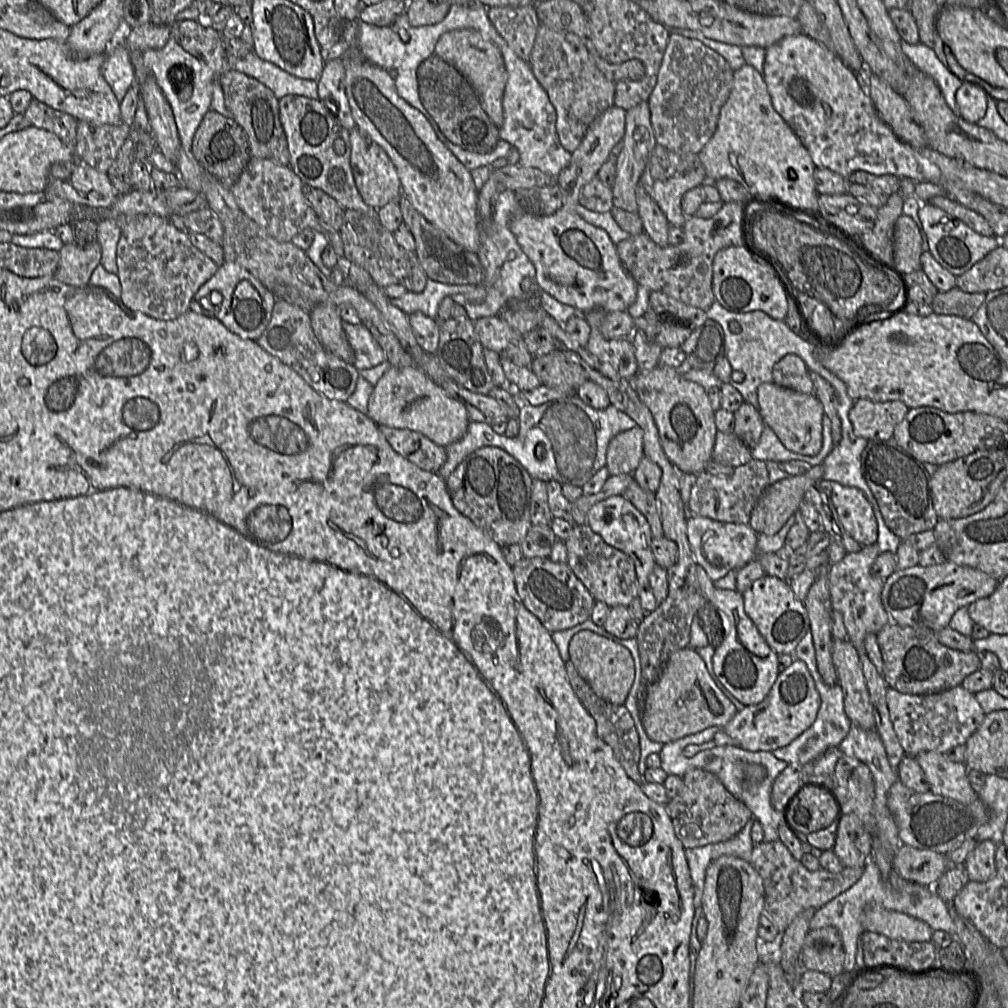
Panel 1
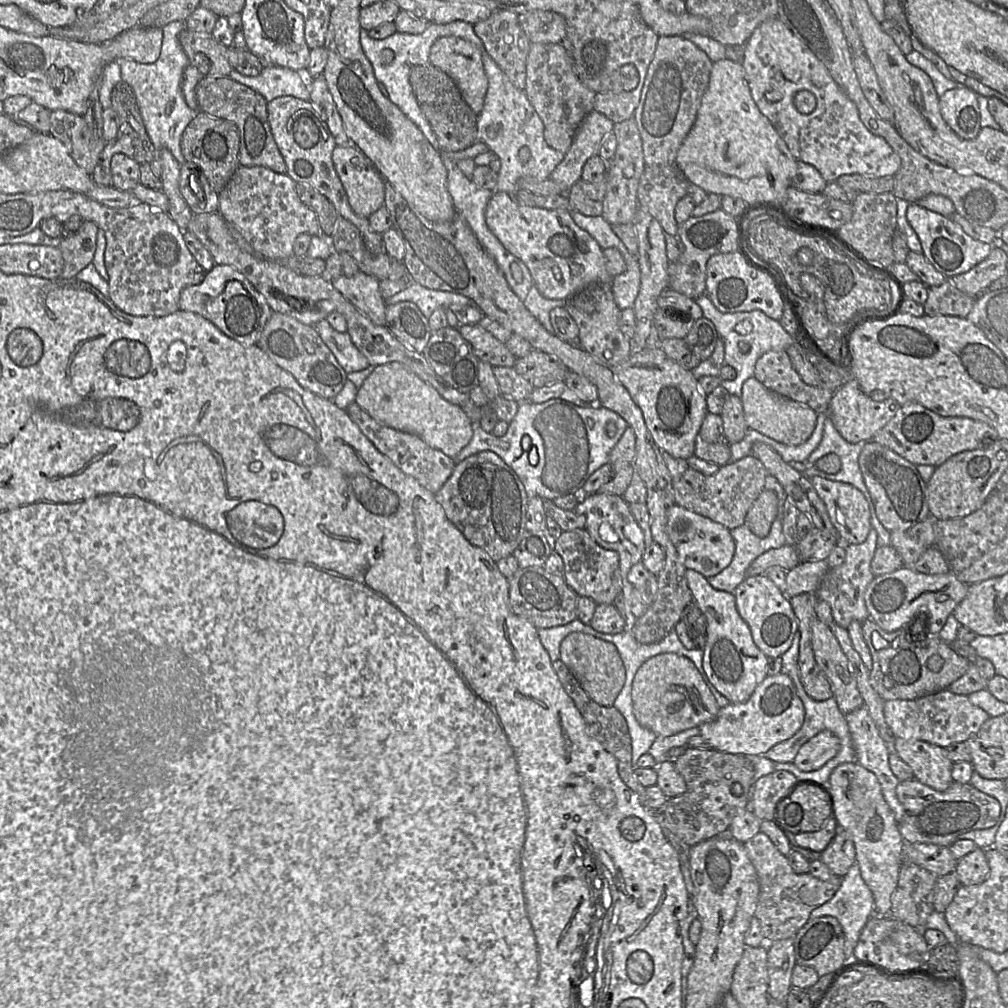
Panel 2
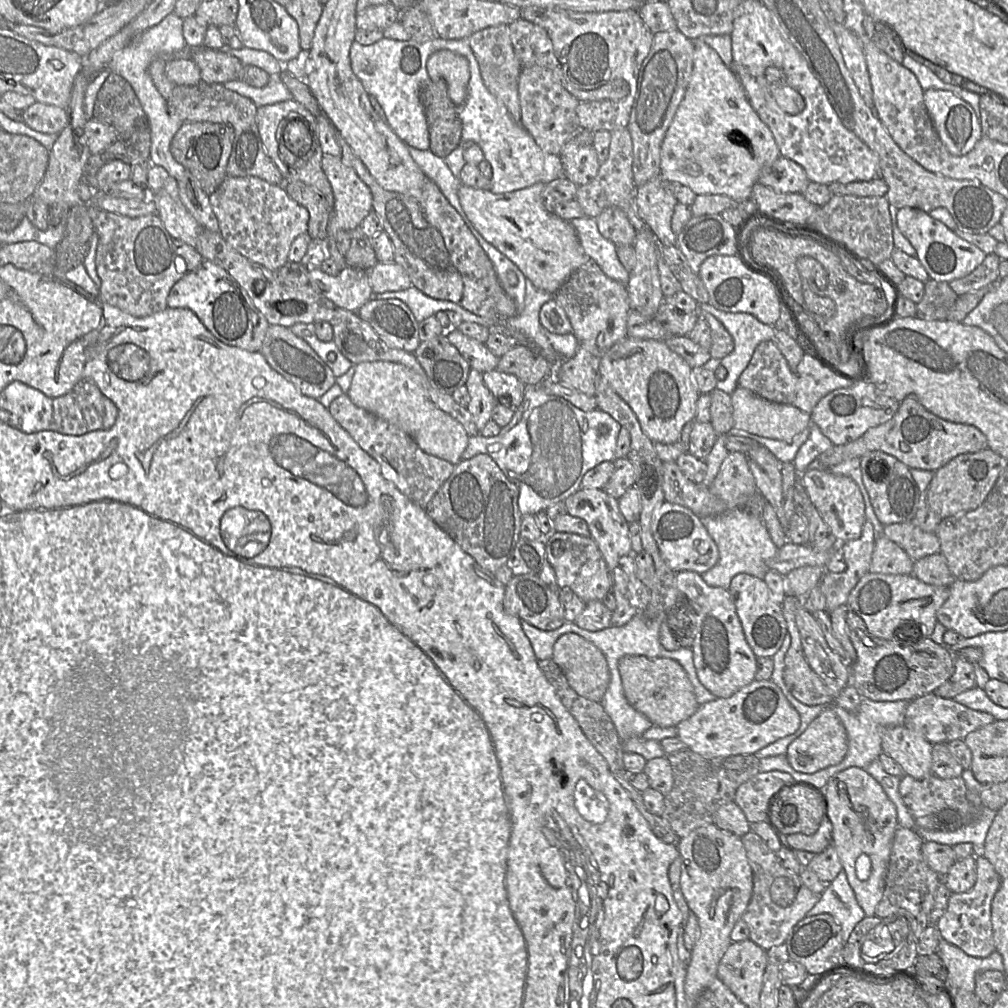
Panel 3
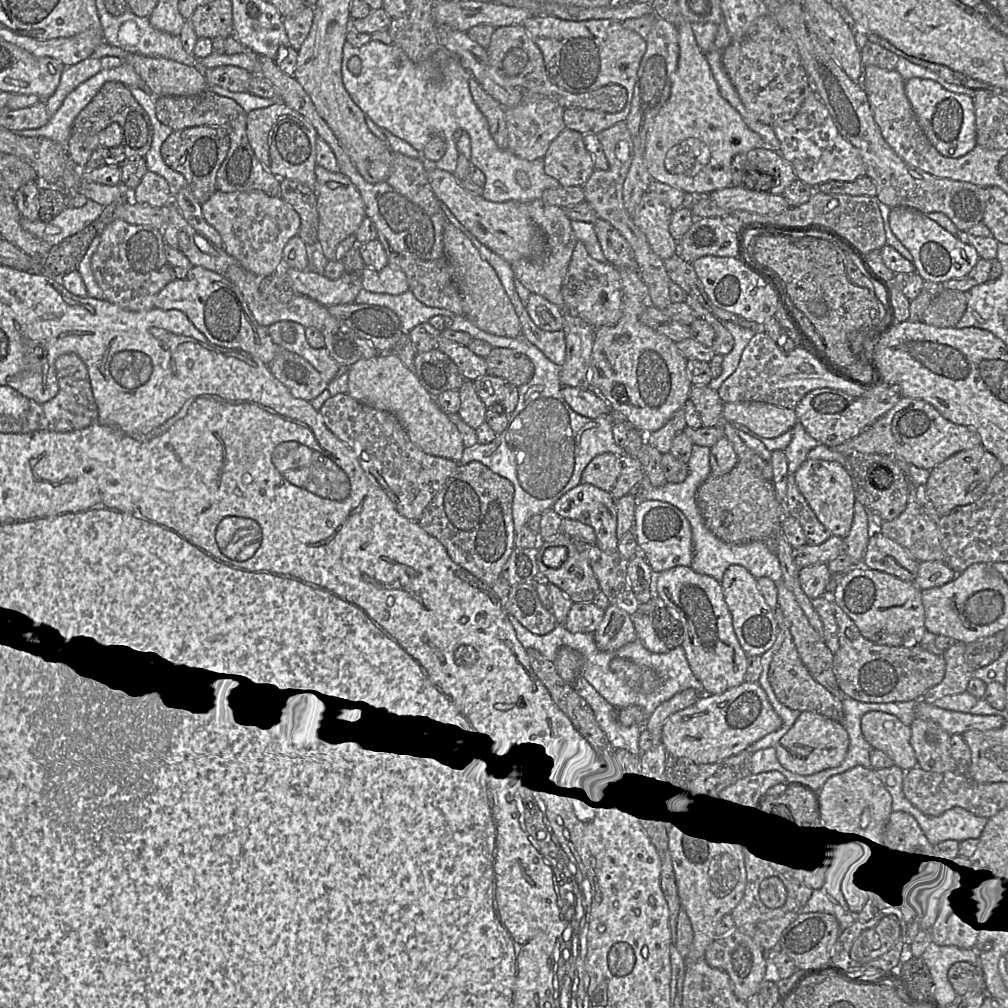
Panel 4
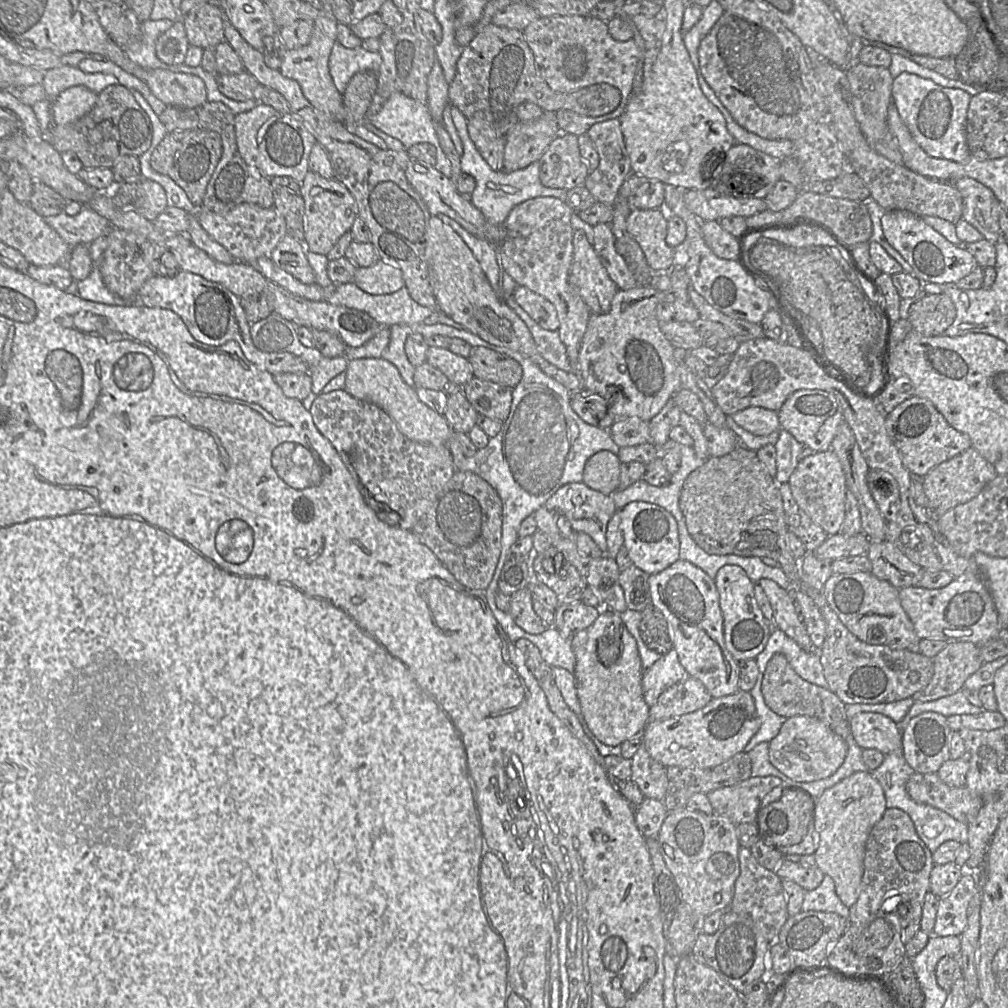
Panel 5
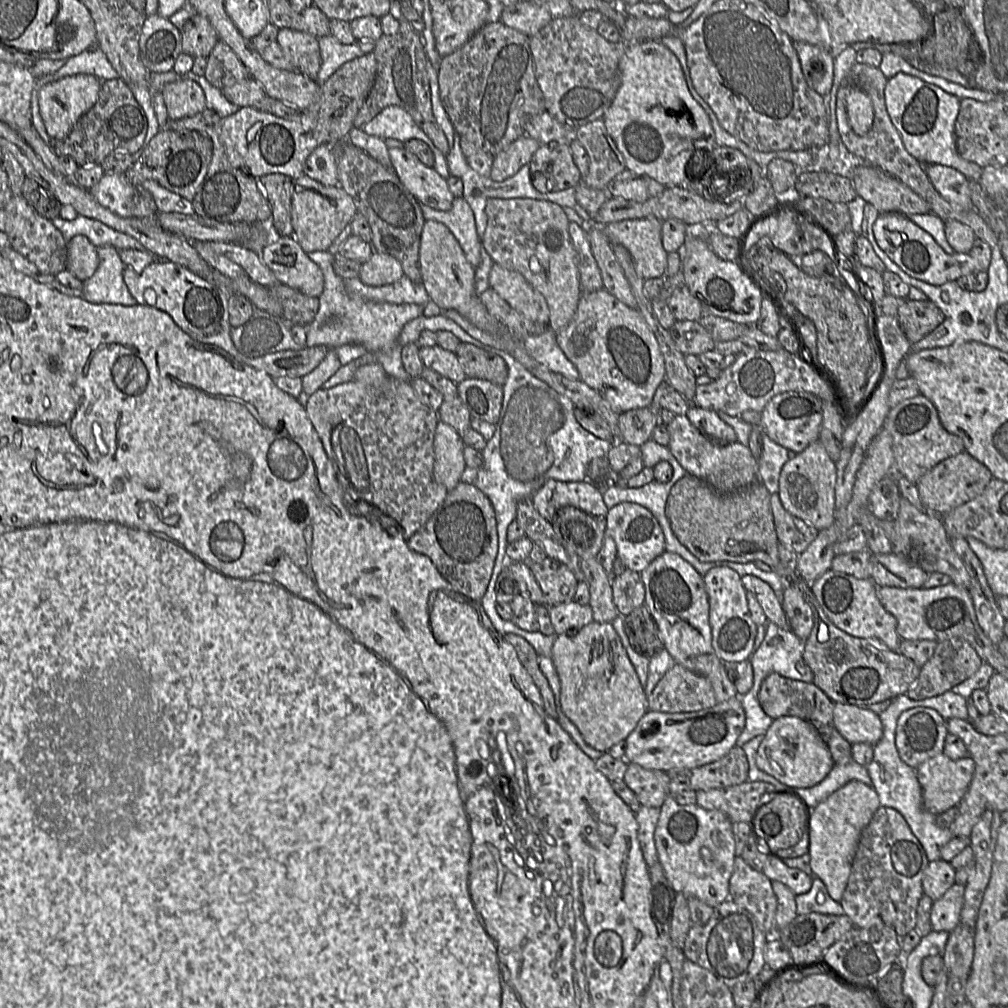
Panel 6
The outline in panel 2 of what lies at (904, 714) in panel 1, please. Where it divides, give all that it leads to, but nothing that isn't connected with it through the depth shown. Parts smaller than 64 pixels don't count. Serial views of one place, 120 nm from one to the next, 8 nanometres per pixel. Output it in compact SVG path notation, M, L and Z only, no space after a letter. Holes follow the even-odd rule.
M948 689L914 700L887 700L884 716L895 738L924 741L941 748L966 742L990 718L984 710L973 705L968 696L954 694Z

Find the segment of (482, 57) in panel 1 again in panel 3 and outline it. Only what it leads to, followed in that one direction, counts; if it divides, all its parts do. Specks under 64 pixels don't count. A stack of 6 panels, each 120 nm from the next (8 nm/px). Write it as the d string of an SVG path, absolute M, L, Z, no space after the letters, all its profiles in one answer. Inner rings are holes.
M450 50L434 52L427 61L429 78L443 81L448 89L448 95L455 105L464 103L468 92L470 69L468 60Z

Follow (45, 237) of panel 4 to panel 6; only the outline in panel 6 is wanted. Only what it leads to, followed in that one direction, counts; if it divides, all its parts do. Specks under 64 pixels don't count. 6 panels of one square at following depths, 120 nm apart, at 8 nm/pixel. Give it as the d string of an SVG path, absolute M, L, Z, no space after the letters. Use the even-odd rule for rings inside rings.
M82 215L74 220L65 220L61 217L51 219L54 226L61 232L68 243L74 236L83 235L96 247L112 246L117 250L134 249L147 251L145 247L133 237L118 232L102 222Z

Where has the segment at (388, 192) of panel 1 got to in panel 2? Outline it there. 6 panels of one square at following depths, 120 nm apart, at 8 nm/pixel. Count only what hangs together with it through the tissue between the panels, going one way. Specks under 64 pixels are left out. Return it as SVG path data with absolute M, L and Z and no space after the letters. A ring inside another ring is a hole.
M353 145L336 146L332 161L356 215L369 218L384 205L386 181L362 151Z

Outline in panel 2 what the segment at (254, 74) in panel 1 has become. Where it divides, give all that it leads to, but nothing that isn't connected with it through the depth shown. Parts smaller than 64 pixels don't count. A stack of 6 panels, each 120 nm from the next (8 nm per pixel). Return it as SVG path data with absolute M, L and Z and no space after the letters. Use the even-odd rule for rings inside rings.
M264 65L262 72L257 76L245 76L233 69L229 77L252 88L261 94L267 102L281 96L310 100L310 87L297 71L290 68Z

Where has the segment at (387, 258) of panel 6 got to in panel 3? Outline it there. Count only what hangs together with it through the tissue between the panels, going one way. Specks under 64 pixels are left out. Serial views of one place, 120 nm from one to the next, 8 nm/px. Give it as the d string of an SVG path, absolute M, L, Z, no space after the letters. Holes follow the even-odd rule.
M378 262L368 271L369 282L374 294L403 291L412 286L407 272L397 263Z

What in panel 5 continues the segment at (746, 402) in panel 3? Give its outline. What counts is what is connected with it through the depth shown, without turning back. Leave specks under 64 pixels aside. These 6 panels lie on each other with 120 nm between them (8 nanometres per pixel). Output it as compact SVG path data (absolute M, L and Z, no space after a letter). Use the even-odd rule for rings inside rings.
M750 406L731 416L740 427L757 436L781 430L778 413L774 410Z

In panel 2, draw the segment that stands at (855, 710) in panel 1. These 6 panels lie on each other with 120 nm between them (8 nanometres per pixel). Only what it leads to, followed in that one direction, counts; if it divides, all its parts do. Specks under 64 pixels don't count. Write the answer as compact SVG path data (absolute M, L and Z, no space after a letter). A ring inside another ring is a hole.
M817 617L810 625L815 660L830 681L833 697L843 715L864 705L857 688L854 666L850 663L829 626Z

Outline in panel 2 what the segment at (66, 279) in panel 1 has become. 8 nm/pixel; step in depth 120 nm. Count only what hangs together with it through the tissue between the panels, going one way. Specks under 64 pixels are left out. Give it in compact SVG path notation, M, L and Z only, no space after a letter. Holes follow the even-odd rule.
M85 220L74 235L61 240L58 247L63 256L64 267L60 278L75 278L92 262L98 230L95 223Z

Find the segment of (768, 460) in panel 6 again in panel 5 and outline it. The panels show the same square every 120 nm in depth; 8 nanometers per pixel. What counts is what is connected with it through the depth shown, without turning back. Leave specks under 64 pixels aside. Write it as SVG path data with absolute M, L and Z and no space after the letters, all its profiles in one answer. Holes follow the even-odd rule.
M780 430L779 438L774 444L776 449L777 473L774 480L778 484L786 483L799 463L799 455L804 445L786 430Z

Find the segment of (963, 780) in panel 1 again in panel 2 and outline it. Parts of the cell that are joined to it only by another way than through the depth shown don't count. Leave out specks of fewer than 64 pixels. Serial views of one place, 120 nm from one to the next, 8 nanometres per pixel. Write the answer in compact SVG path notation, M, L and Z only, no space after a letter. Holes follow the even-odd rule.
M895 738L891 751L911 768L914 779L922 784L937 791L944 791L953 784L951 776L953 762L947 758L944 748L924 741L907 741Z

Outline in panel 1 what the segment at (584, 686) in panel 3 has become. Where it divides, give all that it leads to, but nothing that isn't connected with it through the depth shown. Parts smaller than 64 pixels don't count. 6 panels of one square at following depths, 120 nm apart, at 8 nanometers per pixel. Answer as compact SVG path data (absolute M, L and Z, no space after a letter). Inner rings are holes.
M582 630L571 638L568 650L569 660L598 697L624 705L635 679L634 660L626 647L593 631Z

